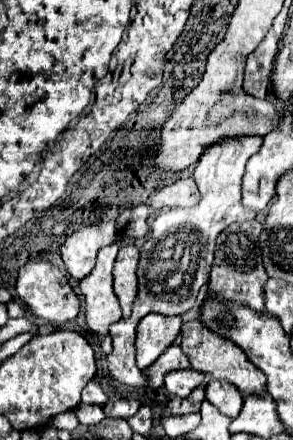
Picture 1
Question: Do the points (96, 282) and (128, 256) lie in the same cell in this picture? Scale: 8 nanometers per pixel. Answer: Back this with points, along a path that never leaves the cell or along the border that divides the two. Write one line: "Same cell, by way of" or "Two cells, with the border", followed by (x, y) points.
Two cells, with the border (122, 319), (123, 312), (113, 289), (113, 267), (119, 249), (122, 246), (126, 246), (126, 244), (134, 242)

